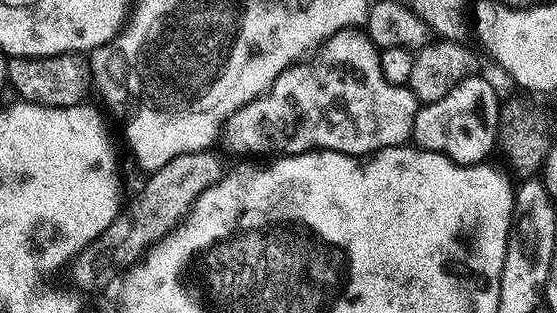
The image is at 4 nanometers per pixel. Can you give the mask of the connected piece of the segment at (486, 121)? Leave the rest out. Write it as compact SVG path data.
M474 75L463 79L443 99L422 104L415 115L415 127L413 128L412 140L416 148L426 149L432 153L442 153L449 157L457 165L476 165L484 162L489 152L493 153L497 143L497 122L498 122L499 102L497 103L497 93L493 90L493 85L489 81L484 81L481 75Z

